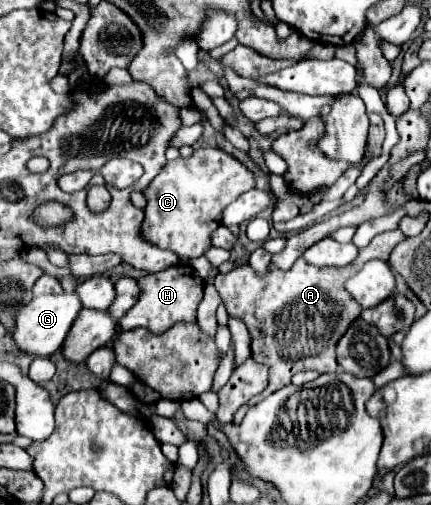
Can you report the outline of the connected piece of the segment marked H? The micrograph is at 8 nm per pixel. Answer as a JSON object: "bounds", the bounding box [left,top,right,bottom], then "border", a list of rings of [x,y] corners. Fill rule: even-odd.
{"bounds":[121,264,203,334],"border":[[[187,264],[145,274],[139,278],[139,288],[141,288],[141,296],[137,304],[121,318],[121,330],[133,330],[137,326],[145,326],[153,334],[161,334],[167,328],[171,328],[173,322],[195,320],[197,306],[203,298],[203,284],[199,284],[199,276]]]}

